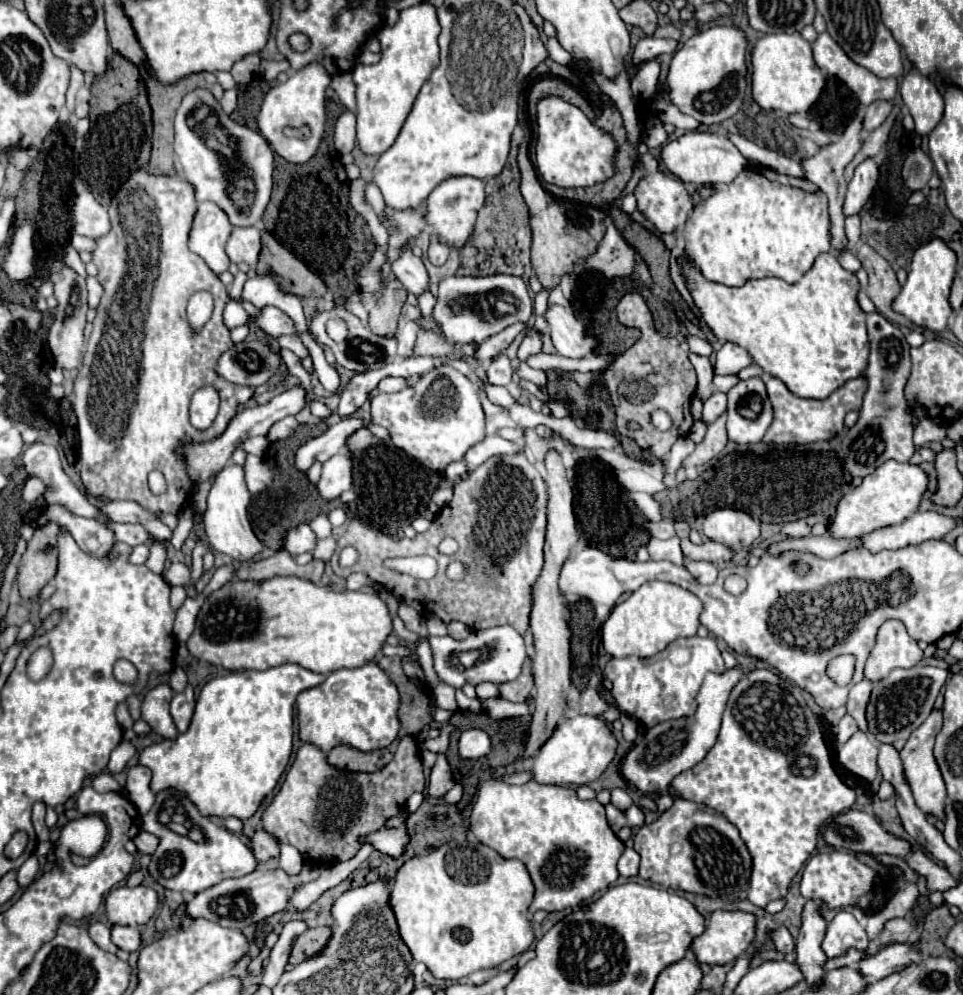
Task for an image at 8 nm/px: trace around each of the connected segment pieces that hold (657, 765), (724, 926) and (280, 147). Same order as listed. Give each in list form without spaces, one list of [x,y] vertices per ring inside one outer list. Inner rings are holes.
[[[740,668],[726,670],[724,674],[712,674],[712,672],[706,674],[704,684],[696,696],[696,700],[698,700],[696,714],[680,718],[680,720],[662,722],[662,724],[650,728],[644,738],[638,738],[634,742],[632,750],[628,752],[628,756],[624,758],[624,766],[622,766],[624,778],[632,786],[636,786],[642,794],[656,796],[656,794],[662,794],[664,790],[668,790],[670,782],[680,772],[696,766],[716,742],[716,736],[720,730],[720,718],[726,708],[726,700],[730,696],[730,690],[740,680],[740,676],[742,676]]]
[[[716,910],[708,918],[702,936],[690,944],[690,952],[700,964],[734,962],[754,940],[754,922],[752,914],[740,910]]]
[[[314,60],[310,64],[306,64],[304,68],[296,70],[284,84],[276,84],[274,88],[270,88],[270,92],[266,94],[260,114],[258,114],[258,128],[262,132],[262,136],[270,142],[272,150],[282,156],[288,162],[294,164],[302,164],[308,162],[318,146],[320,140],[324,136],[324,124],[326,124],[326,110],[324,110],[324,102],[326,102],[326,88],[330,86],[332,76],[326,72],[322,60]],[[308,124],[312,134],[310,138],[286,138],[284,136],[284,128],[286,126],[304,126]]]

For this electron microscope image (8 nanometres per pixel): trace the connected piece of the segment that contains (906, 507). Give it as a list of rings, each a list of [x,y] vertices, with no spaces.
[[[886,460],[886,464],[878,466],[876,472],[866,476],[860,486],[856,486],[850,494],[846,494],[838,502],[836,518],[828,532],[834,538],[860,538],[878,528],[900,524],[918,510],[926,490],[928,490],[928,474],[920,466]]]

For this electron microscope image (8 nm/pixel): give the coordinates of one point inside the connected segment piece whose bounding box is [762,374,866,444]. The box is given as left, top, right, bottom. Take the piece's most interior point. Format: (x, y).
(796, 420)

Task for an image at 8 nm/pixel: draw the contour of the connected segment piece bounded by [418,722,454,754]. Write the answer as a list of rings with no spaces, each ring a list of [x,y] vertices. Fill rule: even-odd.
[[[446,722],[442,728],[440,728],[440,736],[426,741],[420,741],[418,739],[419,747],[421,751],[429,750],[435,753],[446,754],[450,743],[450,734],[454,732],[454,726],[450,722]]]

